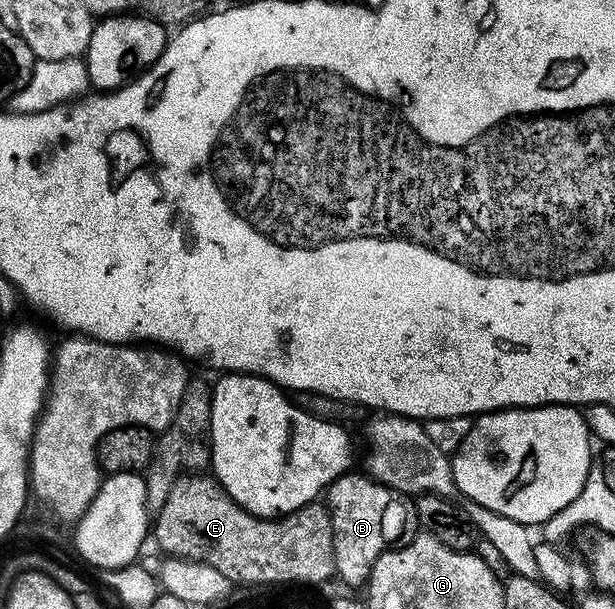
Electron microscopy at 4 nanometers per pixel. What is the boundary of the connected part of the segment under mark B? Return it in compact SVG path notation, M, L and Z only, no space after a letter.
M345 473L327 487L325 505L333 524L335 574L347 586L362 587L383 551L404 537L402 534L407 530L407 521L412 521L413 510L404 495L374 482L366 473L355 473Z

